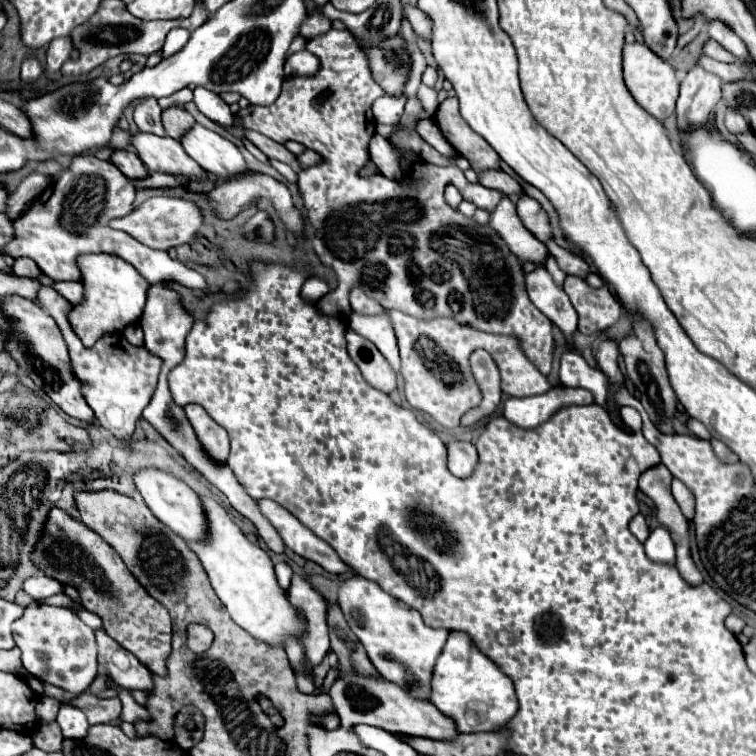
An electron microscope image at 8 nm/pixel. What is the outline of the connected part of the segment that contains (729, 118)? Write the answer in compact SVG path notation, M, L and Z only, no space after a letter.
M728 111L728 113L726 113L726 127L728 127L728 131L734 133L734 135L744 133L744 131L750 129L748 123L746 123L746 119L742 119L742 115L738 115L736 111Z

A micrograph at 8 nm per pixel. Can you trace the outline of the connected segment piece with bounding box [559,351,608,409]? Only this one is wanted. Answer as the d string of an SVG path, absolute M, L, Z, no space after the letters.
M564 351L560 357L559 378L568 387L584 387L594 393L596 403L606 407L608 399L608 383L606 377L598 371L588 367L588 363L576 351Z

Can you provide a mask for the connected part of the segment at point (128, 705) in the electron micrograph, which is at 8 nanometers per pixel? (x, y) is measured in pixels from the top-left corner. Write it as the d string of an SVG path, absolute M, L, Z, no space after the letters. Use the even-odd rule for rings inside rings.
M116 687L116 689L120 691L120 701L122 701L122 715L120 715L120 719L148 719L150 717L148 709L138 705L126 689L120 689L120 687Z

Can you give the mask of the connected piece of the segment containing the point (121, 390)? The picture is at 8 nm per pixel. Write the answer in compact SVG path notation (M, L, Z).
M42 287L42 293L38 293L38 303L50 317L54 317L64 335L64 341L70 349L72 371L84 385L82 393L86 403L92 407L96 421L112 431L116 439L130 441L136 429L136 421L140 419L144 407L150 403L156 391L162 359L158 355L152 355L146 347L132 345L122 331L106 333L94 343L94 347L84 347L68 321L68 315L72 311L72 303L68 299L64 299L54 287Z

